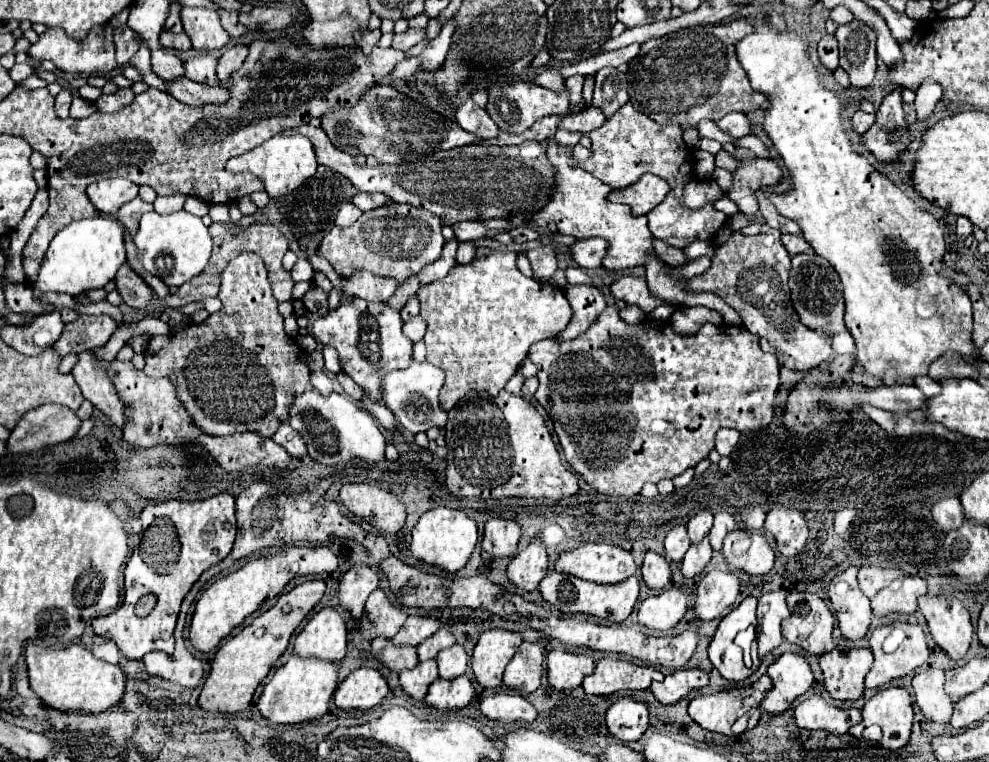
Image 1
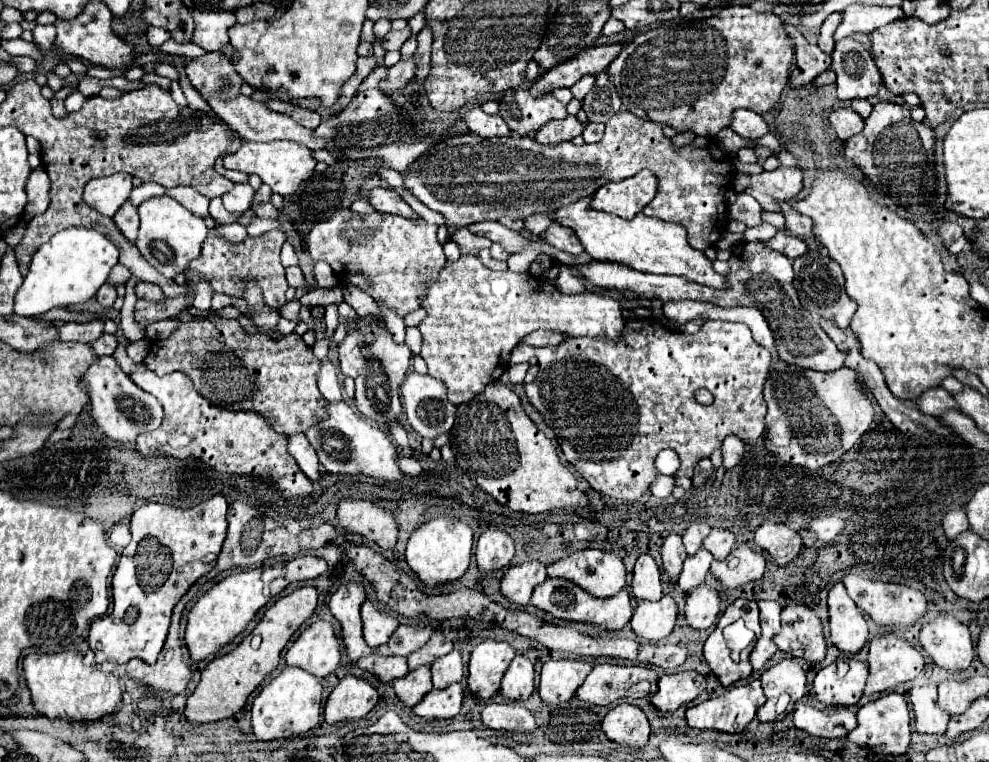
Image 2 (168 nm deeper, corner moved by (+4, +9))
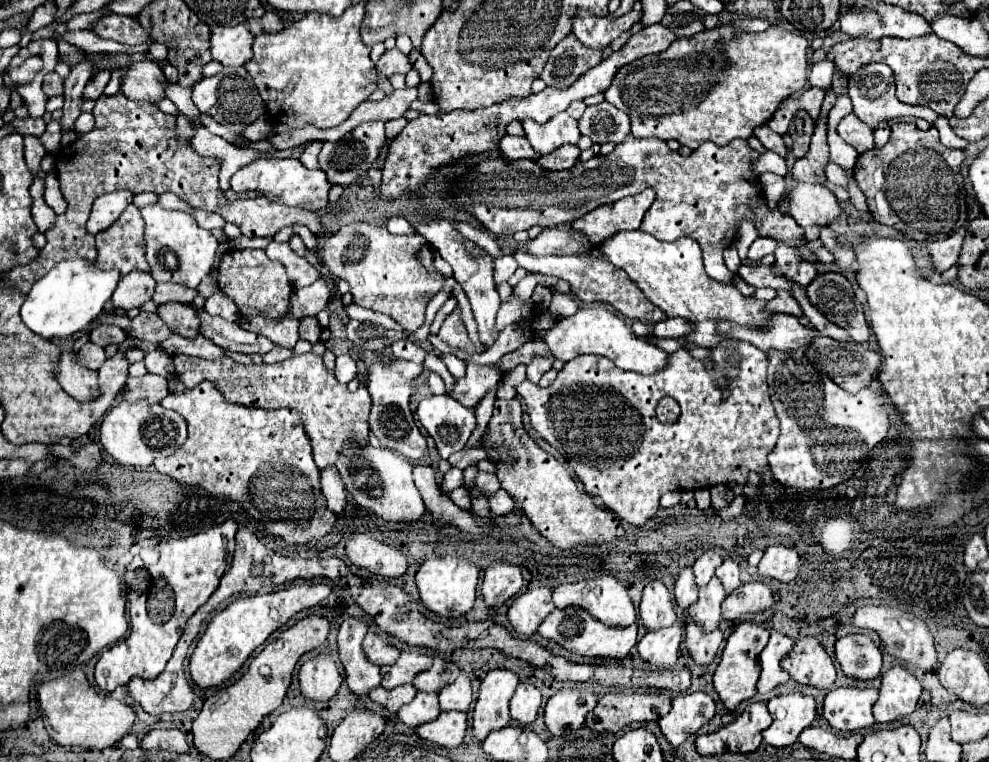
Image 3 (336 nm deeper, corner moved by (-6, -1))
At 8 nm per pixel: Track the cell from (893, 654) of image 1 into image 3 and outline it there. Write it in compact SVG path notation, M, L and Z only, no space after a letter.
M894 665L882 675L880 697L874 703L876 723L888 723L906 717L914 711L922 695L920 679L904 665Z

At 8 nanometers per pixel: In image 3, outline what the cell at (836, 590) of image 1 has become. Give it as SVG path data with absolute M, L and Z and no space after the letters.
M844 635L836 641L836 659L848 677L872 679L880 675L882 655L870 635Z

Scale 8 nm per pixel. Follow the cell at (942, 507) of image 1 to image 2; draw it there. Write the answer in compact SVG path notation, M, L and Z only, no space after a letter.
M958 507L950 513L944 515L944 521L942 521L942 527L944 527L944 533L946 533L946 539L952 541L954 537L958 537L960 533L968 531L970 529L970 523L968 523L968 517L966 513Z

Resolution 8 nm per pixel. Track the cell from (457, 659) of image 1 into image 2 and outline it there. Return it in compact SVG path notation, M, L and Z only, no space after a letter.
M452 649L448 655L438 659L432 667L432 683L436 689L446 689L452 683L458 683L462 679L462 657L456 649Z

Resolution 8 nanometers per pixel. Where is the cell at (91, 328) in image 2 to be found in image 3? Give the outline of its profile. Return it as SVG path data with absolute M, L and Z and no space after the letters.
M88 341L88 343L82 345L82 349L78 351L78 359L82 361L84 367L96 371L96 369L106 361L106 353L104 353L102 347L98 347L98 345L94 345L92 341Z

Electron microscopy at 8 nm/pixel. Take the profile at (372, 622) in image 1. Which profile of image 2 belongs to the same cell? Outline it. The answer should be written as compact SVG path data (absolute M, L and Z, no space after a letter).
M370 601L362 605L362 629L364 629L364 639L366 643L376 649L384 643L388 643L392 631L398 627L398 621L382 611L376 609Z

